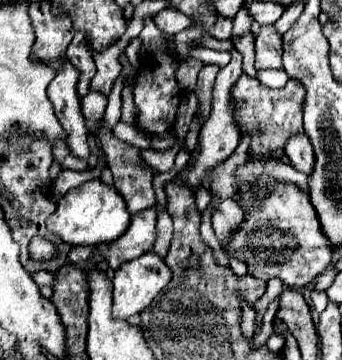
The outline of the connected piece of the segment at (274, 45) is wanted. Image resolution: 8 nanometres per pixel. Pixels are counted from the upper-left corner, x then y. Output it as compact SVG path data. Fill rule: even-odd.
M261 26L261 32L255 40L255 66L257 70L283 70L281 64L281 36L275 32L273 26Z

